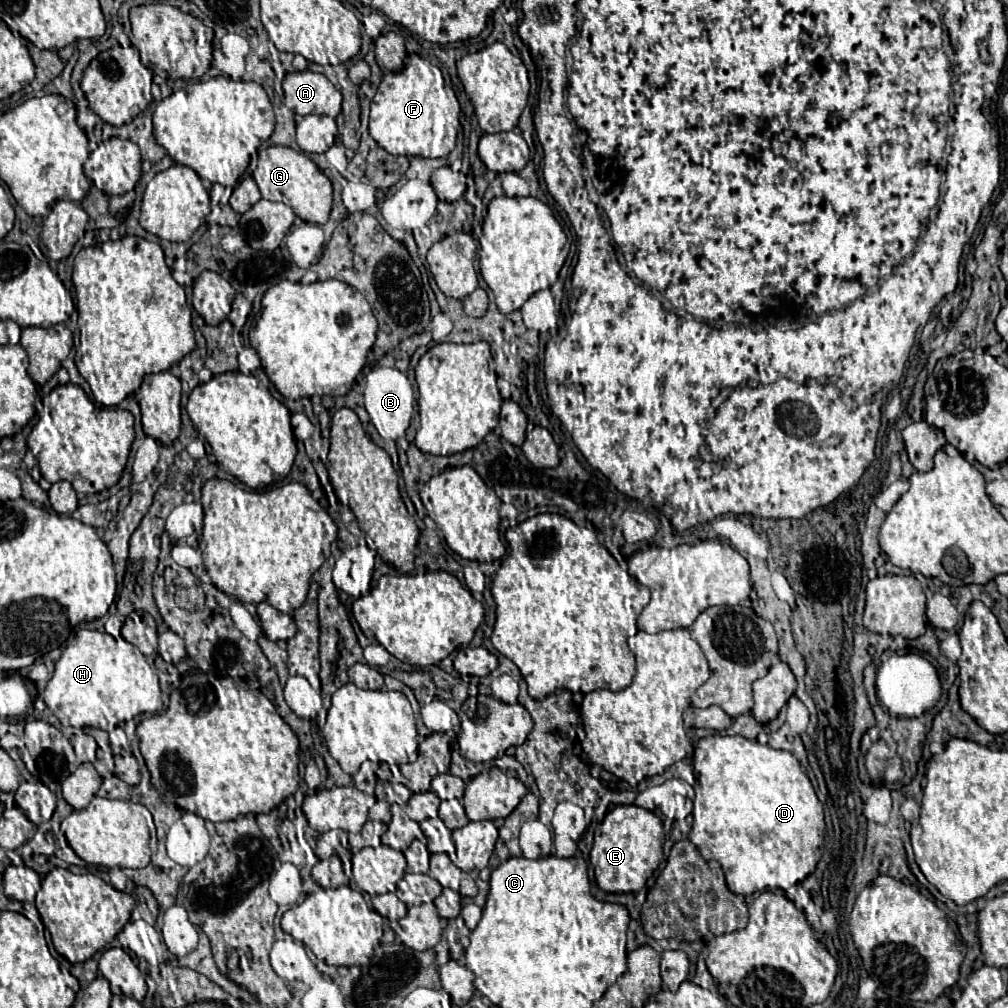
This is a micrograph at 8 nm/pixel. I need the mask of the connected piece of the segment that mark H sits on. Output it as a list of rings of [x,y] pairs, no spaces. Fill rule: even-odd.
[[[88,628],[78,630],[64,648],[46,686],[44,702],[62,722],[68,720],[74,728],[92,726],[106,732],[138,714],[162,710],[158,674],[150,668],[144,654],[124,638],[116,640],[106,632]]]

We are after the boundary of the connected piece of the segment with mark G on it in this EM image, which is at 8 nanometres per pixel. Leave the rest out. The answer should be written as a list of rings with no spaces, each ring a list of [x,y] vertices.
[[[286,146],[262,148],[258,154],[258,168],[254,172],[254,180],[264,200],[284,202],[302,220],[326,224],[332,210],[332,184],[306,154]]]

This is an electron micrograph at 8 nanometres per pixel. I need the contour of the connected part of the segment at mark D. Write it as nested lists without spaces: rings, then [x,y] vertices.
[[[714,734],[714,736],[706,736],[706,738],[700,738],[698,744],[694,748],[692,757],[692,766],[695,776],[695,784],[693,786],[695,797],[693,799],[693,824],[692,830],[690,830],[690,842],[694,842],[694,846],[698,848],[698,852],[702,854],[704,860],[716,860],[724,874],[726,874],[726,884],[728,888],[738,894],[738,896],[752,896],[754,892],[764,892],[764,890],[788,890],[792,888],[794,884],[802,882],[808,874],[814,872],[818,860],[820,860],[820,852],[824,846],[824,810],[808,776],[800,770],[800,764],[798,760],[790,754],[790,752],[784,752],[784,750],[774,750],[770,746],[762,746],[758,742],[750,742],[742,736],[720,736],[720,734]]]

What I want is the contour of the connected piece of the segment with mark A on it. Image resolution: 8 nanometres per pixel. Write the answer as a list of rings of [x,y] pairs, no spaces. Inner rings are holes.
[[[292,72],[284,78],[284,104],[300,116],[326,114],[336,118],[342,108],[342,94],[318,72]]]

